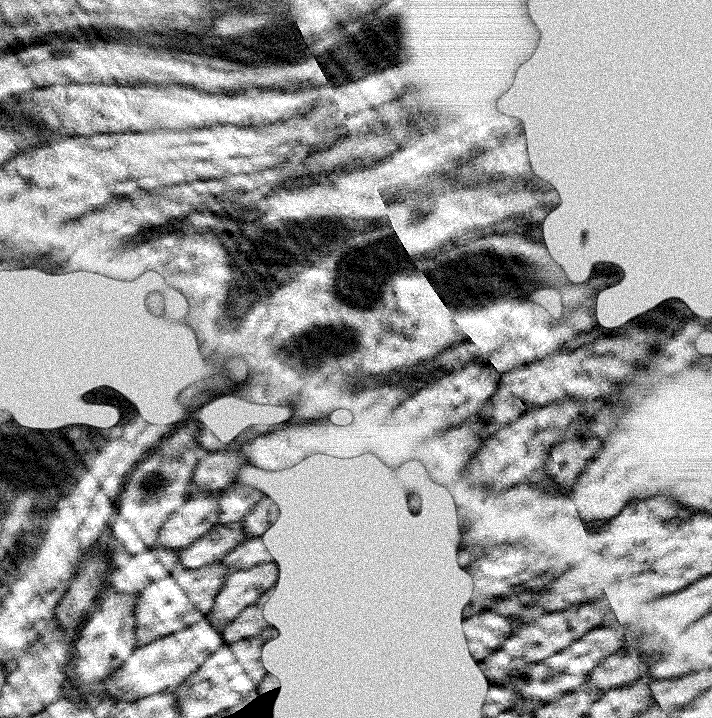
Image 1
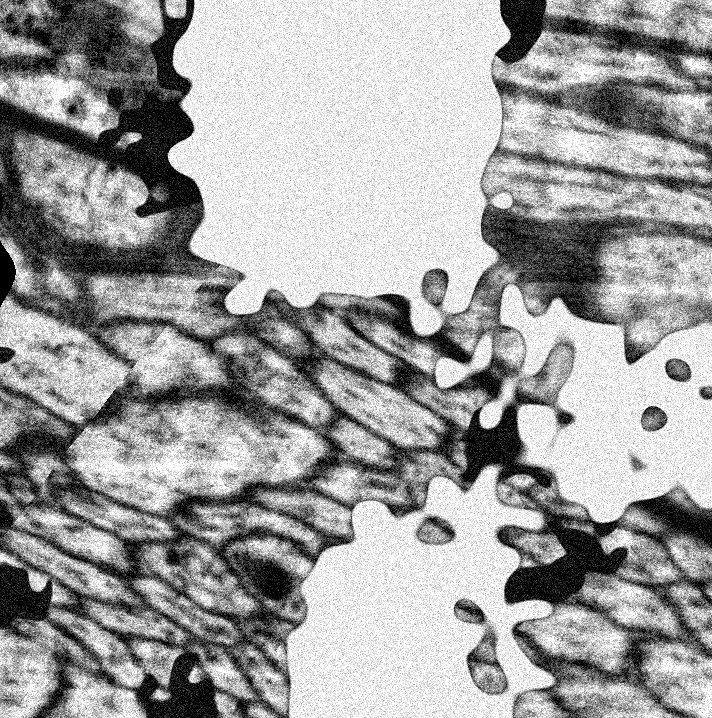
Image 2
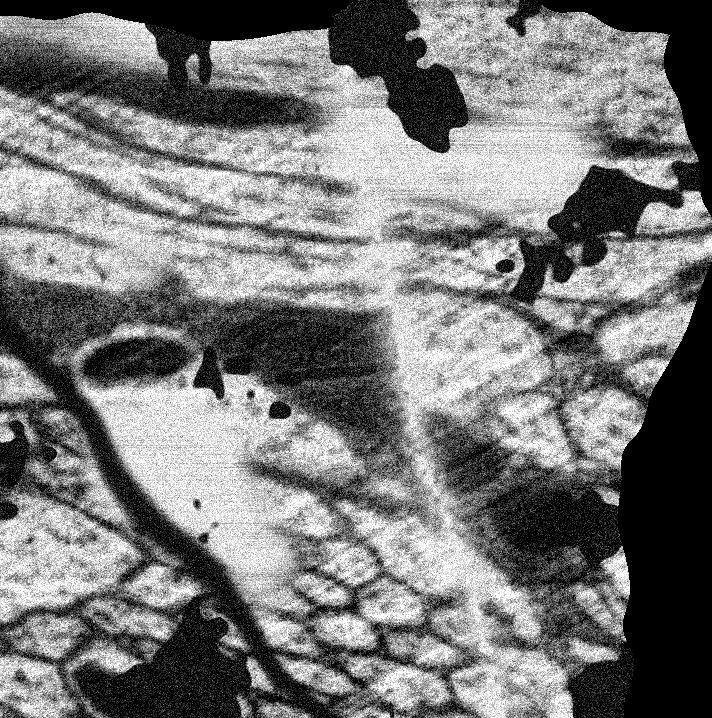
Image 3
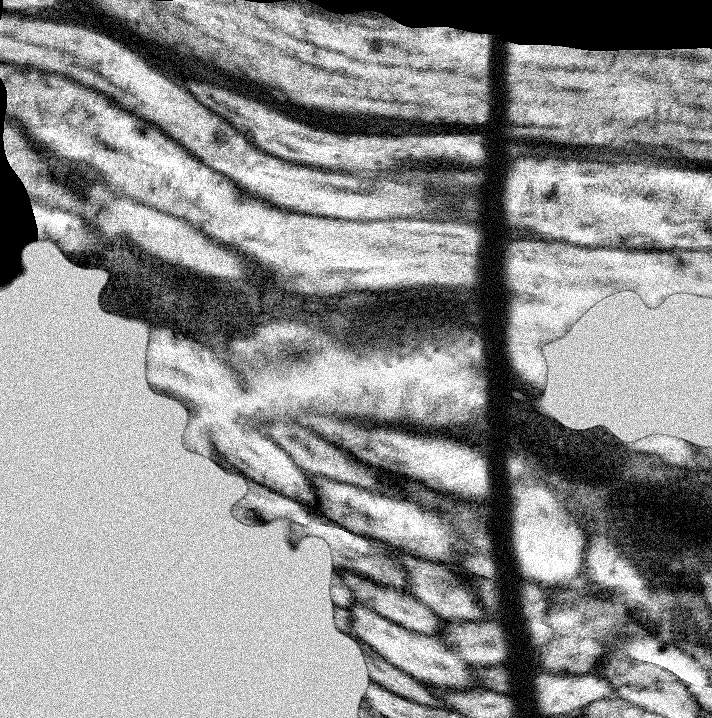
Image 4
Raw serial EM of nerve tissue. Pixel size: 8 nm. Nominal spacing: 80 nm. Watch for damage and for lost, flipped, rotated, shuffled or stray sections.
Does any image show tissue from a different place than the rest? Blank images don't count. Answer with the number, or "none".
none

